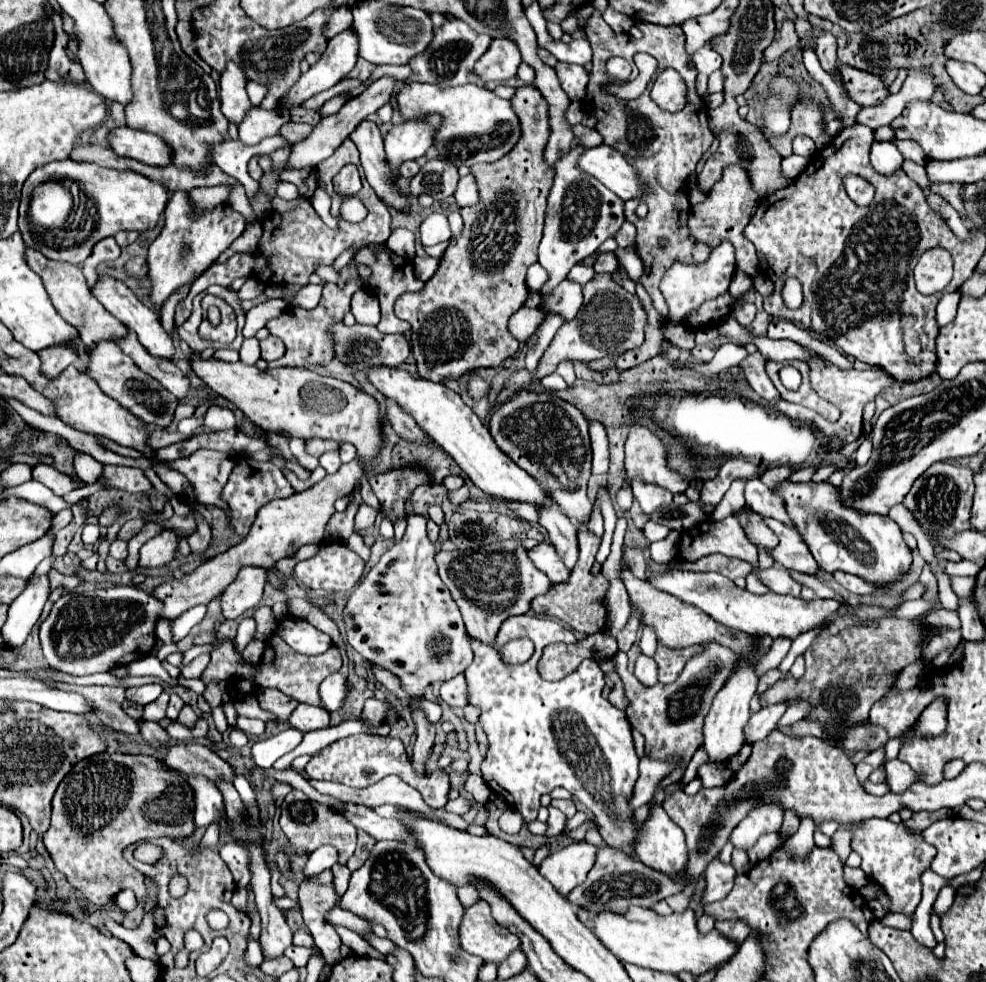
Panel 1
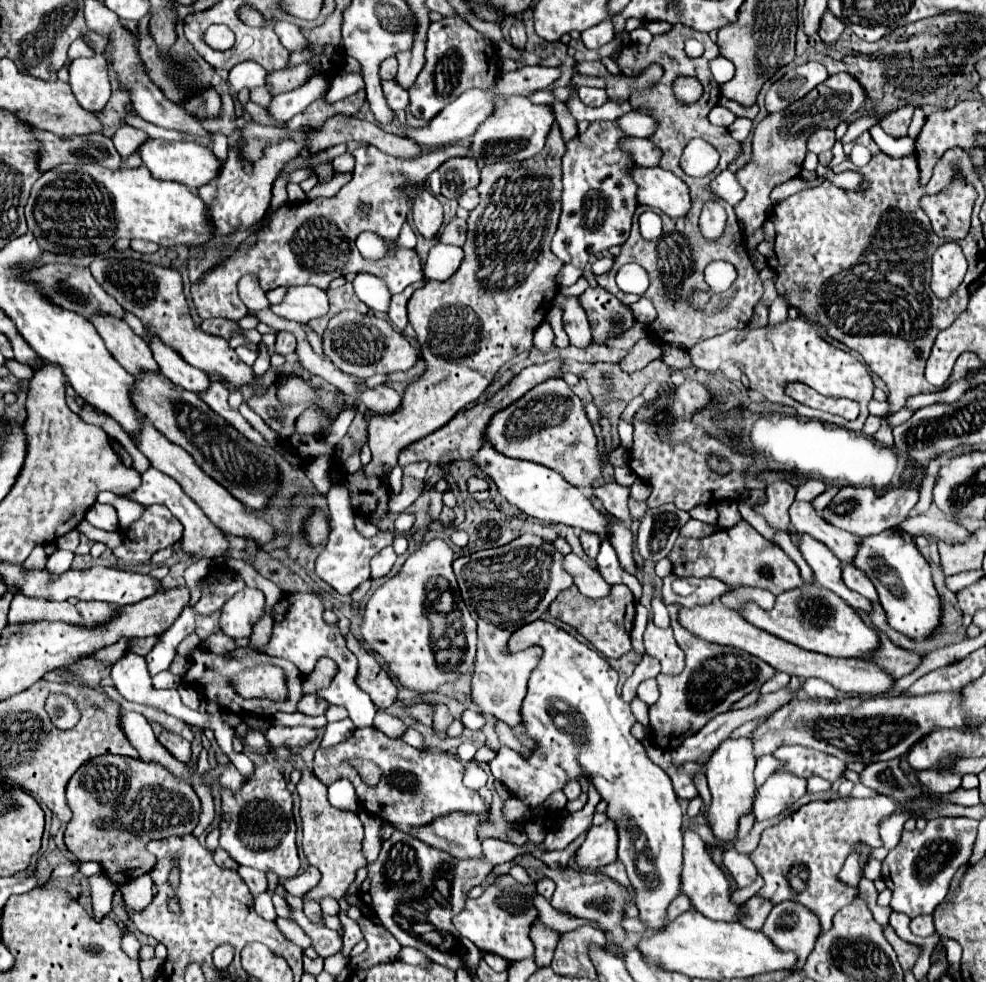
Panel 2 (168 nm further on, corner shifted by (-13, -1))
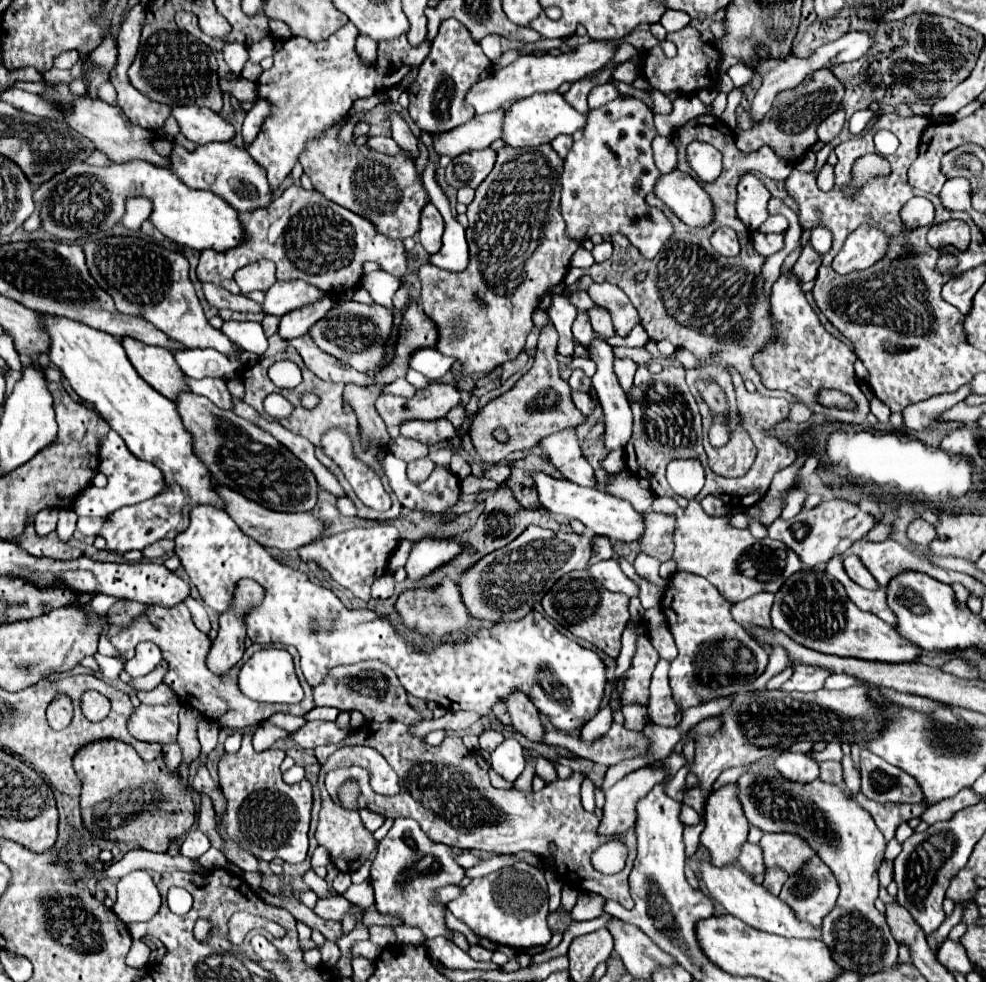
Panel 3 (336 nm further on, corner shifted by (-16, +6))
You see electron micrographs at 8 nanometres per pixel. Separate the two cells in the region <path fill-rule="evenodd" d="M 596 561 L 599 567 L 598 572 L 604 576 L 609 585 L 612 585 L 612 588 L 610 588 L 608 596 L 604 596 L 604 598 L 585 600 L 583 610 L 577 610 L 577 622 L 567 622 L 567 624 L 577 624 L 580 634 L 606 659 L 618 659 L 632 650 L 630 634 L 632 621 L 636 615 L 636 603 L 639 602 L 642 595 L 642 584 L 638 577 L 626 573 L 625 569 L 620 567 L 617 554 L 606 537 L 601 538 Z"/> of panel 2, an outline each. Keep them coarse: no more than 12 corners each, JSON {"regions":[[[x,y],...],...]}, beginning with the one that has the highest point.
{"regions":[[[606,537],[596,556],[598,572],[609,585],[626,584],[637,602],[642,584],[620,567]],[[626,584],[577,610],[580,634],[606,659],[632,650],[637,601]]]}

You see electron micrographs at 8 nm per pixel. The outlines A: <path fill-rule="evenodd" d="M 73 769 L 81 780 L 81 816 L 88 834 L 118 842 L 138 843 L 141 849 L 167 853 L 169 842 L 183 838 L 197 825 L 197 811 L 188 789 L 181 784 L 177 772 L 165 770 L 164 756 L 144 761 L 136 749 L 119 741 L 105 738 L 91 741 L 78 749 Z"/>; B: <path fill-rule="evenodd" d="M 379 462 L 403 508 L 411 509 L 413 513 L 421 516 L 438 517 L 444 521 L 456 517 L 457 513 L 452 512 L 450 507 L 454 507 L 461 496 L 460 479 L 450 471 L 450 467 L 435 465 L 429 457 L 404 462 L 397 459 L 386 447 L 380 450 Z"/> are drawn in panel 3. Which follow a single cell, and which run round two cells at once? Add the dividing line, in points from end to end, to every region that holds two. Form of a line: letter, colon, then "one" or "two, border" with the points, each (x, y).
A: one
B: two, border (407, 462), (406, 473), (413, 481), (417, 482), (424, 480), (435, 465)

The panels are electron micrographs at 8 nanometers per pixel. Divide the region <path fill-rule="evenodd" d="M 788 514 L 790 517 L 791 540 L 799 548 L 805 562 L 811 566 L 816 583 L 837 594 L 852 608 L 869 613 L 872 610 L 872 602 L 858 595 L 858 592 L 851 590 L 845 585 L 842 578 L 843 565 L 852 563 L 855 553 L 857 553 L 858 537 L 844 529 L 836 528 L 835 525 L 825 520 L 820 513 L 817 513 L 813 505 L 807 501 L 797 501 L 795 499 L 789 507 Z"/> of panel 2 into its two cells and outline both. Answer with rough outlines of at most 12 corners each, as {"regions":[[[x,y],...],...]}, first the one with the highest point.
{"regions":[[[795,499],[792,531],[819,540],[852,563],[858,537],[836,528],[807,501]],[[804,532],[790,536],[816,583],[854,609],[871,601],[845,585],[843,564],[825,544]]]}

